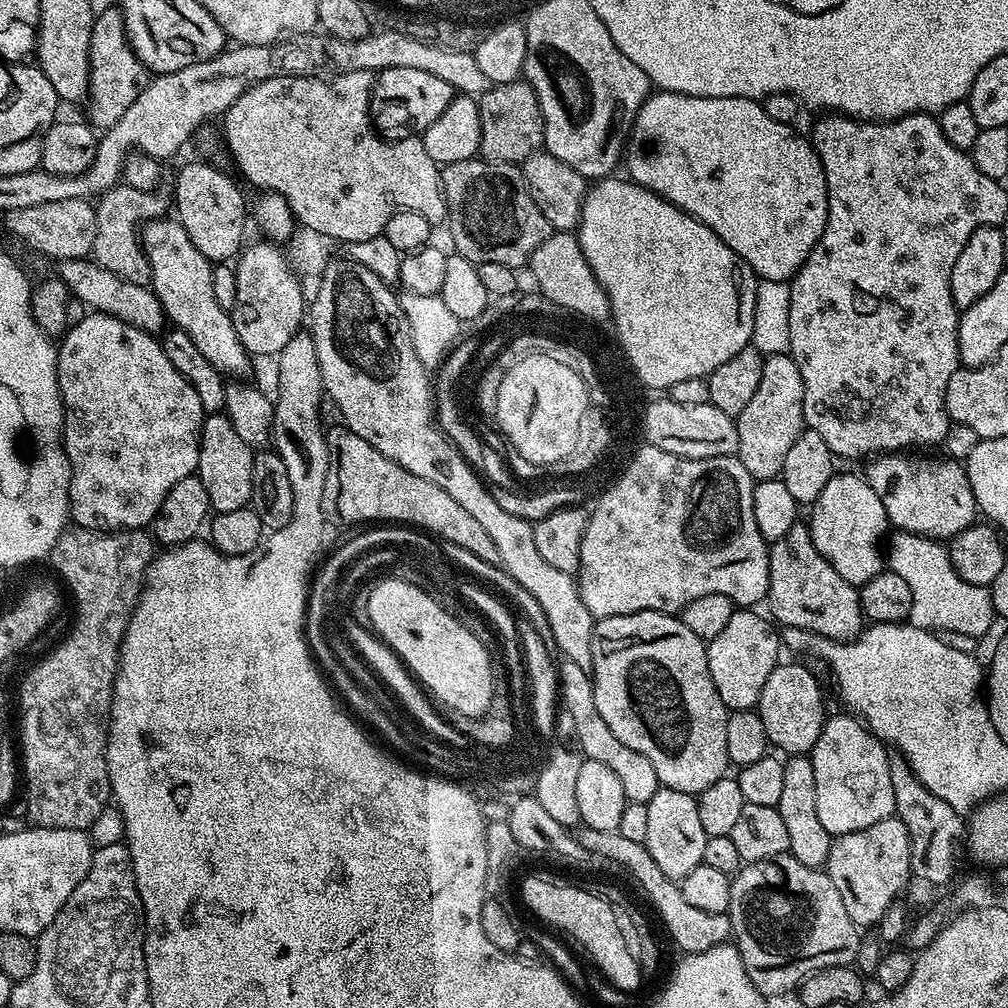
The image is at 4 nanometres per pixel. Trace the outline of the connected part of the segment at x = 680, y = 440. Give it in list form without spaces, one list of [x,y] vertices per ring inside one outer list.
[[[667,398],[652,400],[644,412],[644,437],[647,443],[666,450],[666,454],[678,454],[682,458],[718,458],[738,453],[738,430],[736,421],[718,406],[706,403],[689,406]]]

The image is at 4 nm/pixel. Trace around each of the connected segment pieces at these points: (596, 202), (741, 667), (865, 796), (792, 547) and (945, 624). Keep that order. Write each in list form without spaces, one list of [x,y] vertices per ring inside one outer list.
[[[605,178],[597,180],[588,189],[588,195],[584,198],[584,205],[580,211],[580,222],[578,225],[578,239],[582,246],[582,254],[586,258],[586,262],[590,262],[590,270],[594,270],[594,278],[598,278],[598,282],[602,286],[602,290],[608,296],[608,304],[612,307],[612,313],[616,316],[616,324],[620,324],[620,336],[622,337],[622,346],[628,348],[628,357],[630,362],[635,362],[636,373],[635,379],[645,384],[648,388],[660,388],[666,390],[670,386],[674,386],[674,382],[682,382],[686,378],[698,378],[699,376],[707,378],[714,370],[718,370],[718,366],[722,366],[722,362],[730,362],[730,358],[734,358],[734,354],[741,352],[743,348],[749,347],[752,339],[752,331],[754,330],[754,298],[756,297],[756,286],[758,277],[752,271],[752,267],[746,263],[738,254],[734,254],[734,250],[730,250],[730,246],[726,246],[726,242],[722,242],[722,238],[718,238],[718,234],[714,234],[714,230],[710,230],[710,226],[706,226],[698,218],[694,218],[688,212],[683,212],[678,206],[674,206],[669,200],[663,200],[656,192],[652,192],[649,188],[643,188],[641,184],[634,184],[627,178]]]
[[[736,610],[730,622],[726,622],[726,627],[713,640],[707,641],[710,678],[714,678],[718,698],[722,698],[729,710],[746,712],[759,705],[766,678],[770,678],[782,660],[782,640],[775,630],[773,621],[763,620],[756,610]]]
[[[829,715],[822,726],[822,734],[818,734],[818,742],[814,742],[810,759],[814,766],[814,795],[818,801],[818,819],[833,838],[842,834],[850,834],[854,830],[866,830],[866,826],[874,826],[874,822],[882,822],[895,813],[894,789],[891,786],[889,753],[885,745],[877,740],[867,727],[855,715]]]
[[[797,522],[782,538],[771,541],[768,565],[770,586],[766,605],[777,625],[806,630],[827,640],[853,640],[860,635],[866,621],[857,585],[846,582],[846,578],[818,554],[807,523]]]
[[[897,531],[895,535],[886,544],[886,564],[890,571],[898,574],[898,578],[906,581],[906,586],[910,586],[912,605],[908,620],[912,625],[937,634],[986,635],[994,621],[991,591],[963,580],[954,570],[948,558],[948,549],[941,541],[931,536],[919,536],[916,532]]]

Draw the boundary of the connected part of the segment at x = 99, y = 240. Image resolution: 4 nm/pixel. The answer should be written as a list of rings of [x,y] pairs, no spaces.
[[[123,182],[109,188],[103,196],[95,201],[96,229],[94,230],[94,246],[90,256],[98,266],[110,270],[110,274],[118,274],[126,282],[147,285],[152,278],[152,267],[140,246],[139,231],[142,225],[150,220],[159,220],[169,211],[170,200],[160,190],[147,192],[134,190],[134,186]]]

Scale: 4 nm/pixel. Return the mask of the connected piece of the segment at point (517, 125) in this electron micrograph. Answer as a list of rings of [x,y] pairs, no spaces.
[[[521,78],[489,86],[478,97],[482,138],[479,155],[495,164],[523,165],[526,158],[541,151],[544,143],[544,119],[538,106],[538,94]]]

